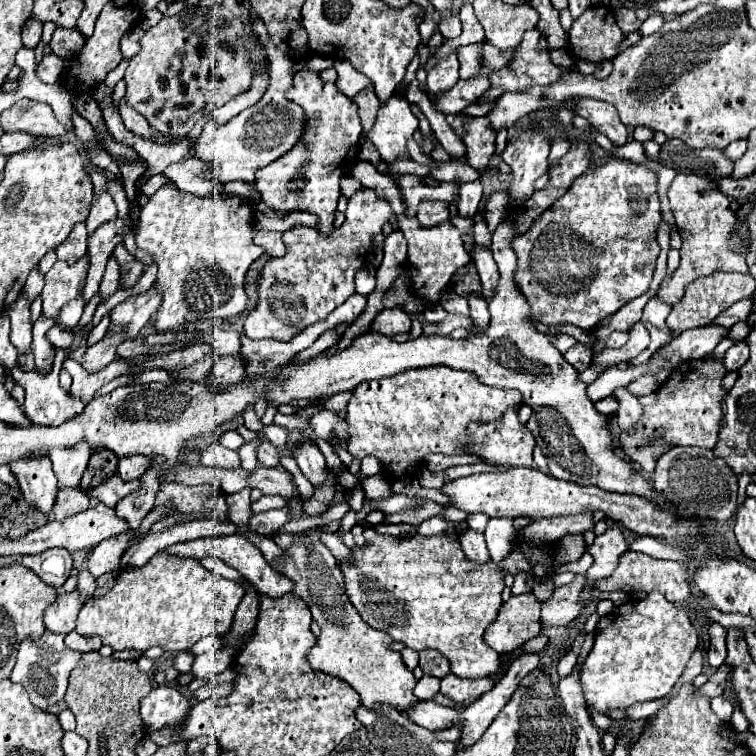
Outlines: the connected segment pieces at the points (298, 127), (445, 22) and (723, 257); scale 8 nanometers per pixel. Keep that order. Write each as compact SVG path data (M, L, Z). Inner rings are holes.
M251 11L251 23L253 23L253 33L263 43L267 59L269 59L269 77L271 77L269 87L259 103L255 103L253 107L247 107L229 123L217 125L215 119L209 119L203 127L203 133L195 139L193 157L213 163L219 183L243 181L249 185L251 197L259 199L259 191L255 189L255 173L263 169L265 165L273 163L275 159L283 157L283 153L293 149L295 141L299 141L299 137L303 135L303 109L299 109L299 105L295 105L293 101L287 101L285 97L293 81L294 59L281 53L279 49L273 49L275 45L271 45L267 37L267 29L255 11Z
M458 16L441 20L438 27L445 40L456 38L462 33L462 24Z
M677 175L667 191L669 195L669 203L671 203L671 211L675 215L677 221L677 229L681 235L681 263L675 269L673 275L667 275L657 293L655 299L667 303L667 305L675 305L675 301L679 301L679 297L683 297L685 287L705 275L723 271L723 273L749 273L749 267L745 263L745 253L733 253L727 245L727 237L731 233L731 229L739 229L741 233L747 233L747 225L737 223L737 219L731 213L731 199L725 197L723 193L717 191L715 181L703 179L699 175Z

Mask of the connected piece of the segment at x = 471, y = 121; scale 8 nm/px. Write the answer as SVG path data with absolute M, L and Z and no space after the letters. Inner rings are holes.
M465 115L467 117L467 129L463 133L463 143L467 145L467 161L473 169L477 169L481 173L481 177L487 173L487 167L489 167L489 161L491 161L491 155L495 153L495 135L491 133L489 129L489 121L485 117L471 117L471 115Z

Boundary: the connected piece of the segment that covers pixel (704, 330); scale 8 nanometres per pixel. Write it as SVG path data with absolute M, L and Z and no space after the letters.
M717 325L687 329L679 337L675 337L669 345L663 345L661 349L657 349L653 357L661 357L665 361L671 361L673 355L679 355L683 361L703 359L709 353L713 353L713 349L725 337L725 333L727 329Z

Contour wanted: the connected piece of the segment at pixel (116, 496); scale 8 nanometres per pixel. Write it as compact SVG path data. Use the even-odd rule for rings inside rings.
M115 475L115 477L107 479L107 483L103 483L103 485L95 487L95 489L87 491L87 495L93 497L93 499L97 499L99 503L105 503L107 507L115 507L123 497L127 497L133 491L137 491L139 487L141 487L139 479L133 479L133 481L125 483L125 481L119 479L119 475Z

